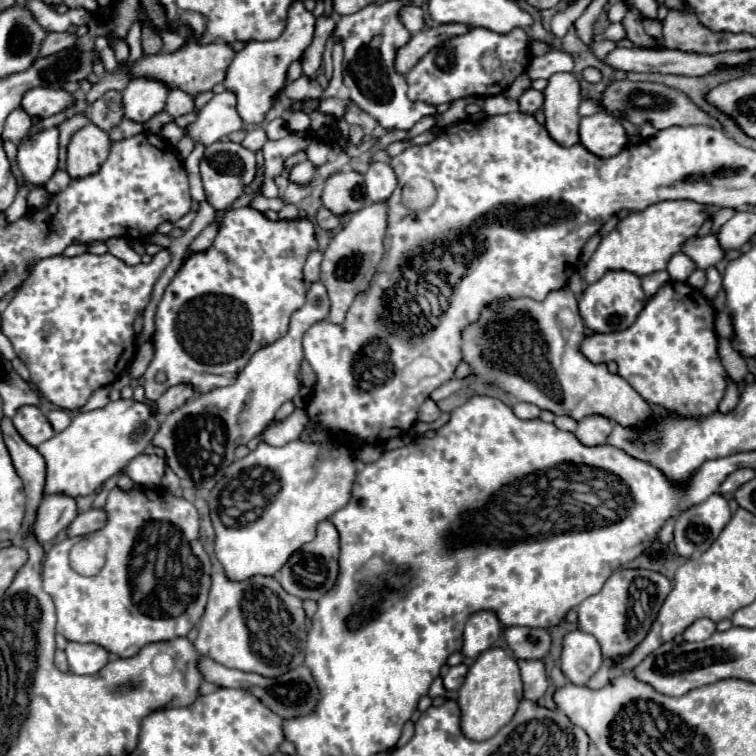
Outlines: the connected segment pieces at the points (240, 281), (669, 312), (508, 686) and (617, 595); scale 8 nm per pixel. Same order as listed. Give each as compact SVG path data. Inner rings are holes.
M248 206L230 210L220 224L214 244L204 252L194 252L182 264L158 304L154 330L156 352L144 374L146 398L156 402L176 384L190 384L196 394L208 394L214 388L230 386L256 350L276 342L288 332L292 312L300 310L306 298L302 268L308 254L314 250L318 250L318 242L314 224L308 218L268 220ZM158 372L166 374L164 382L156 382Z
M670 280L650 298L630 328L586 336L580 344L580 352L594 364L614 360L618 364L618 376L648 404L662 406L678 416L710 416L728 386L728 374L718 354L714 318L714 306L700 290L686 282Z
M488 648L470 666L464 684L458 690L458 702L462 710L462 730L472 740L488 740L504 724L512 720L512 714L522 700L522 680L518 662L502 648Z
M618 570L606 580L606 584L598 594L586 598L578 606L578 628L592 634L602 646L602 654L604 654L604 666L588 682L590 688L594 690L604 688L612 678L620 674L618 662L630 656L638 648L638 644L646 638L670 590L672 590L670 580L660 572Z

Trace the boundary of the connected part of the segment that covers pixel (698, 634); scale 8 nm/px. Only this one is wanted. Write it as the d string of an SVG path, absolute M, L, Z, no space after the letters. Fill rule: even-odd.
M700 618L692 626L688 626L682 636L686 642L702 642L708 640L714 632L716 632L716 624L710 618Z

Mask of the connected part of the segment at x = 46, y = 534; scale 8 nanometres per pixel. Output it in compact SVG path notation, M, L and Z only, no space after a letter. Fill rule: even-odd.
M44 496L38 506L36 522L30 526L30 536L36 542L52 542L76 518L76 500L68 496Z

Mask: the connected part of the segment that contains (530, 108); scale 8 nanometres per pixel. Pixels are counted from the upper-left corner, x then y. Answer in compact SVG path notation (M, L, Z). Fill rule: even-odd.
M530 88L518 98L518 108L522 114L534 114L542 106L542 102L544 102L544 94Z

